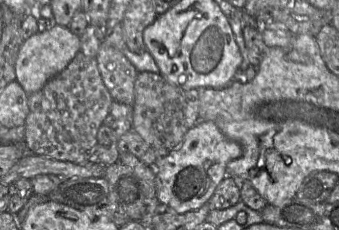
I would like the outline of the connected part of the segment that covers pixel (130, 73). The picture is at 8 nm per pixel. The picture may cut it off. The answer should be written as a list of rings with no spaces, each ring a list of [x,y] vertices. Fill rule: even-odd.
[[[106,39],[96,55],[98,69],[103,82],[113,100],[133,105],[135,100],[135,80],[138,74],[135,66],[120,49],[112,46]]]

